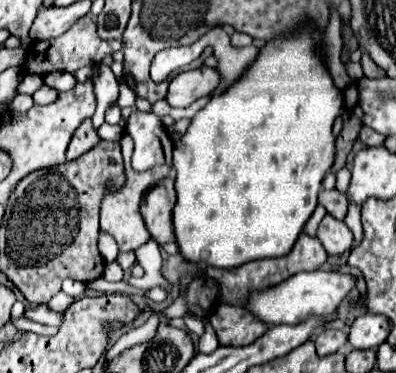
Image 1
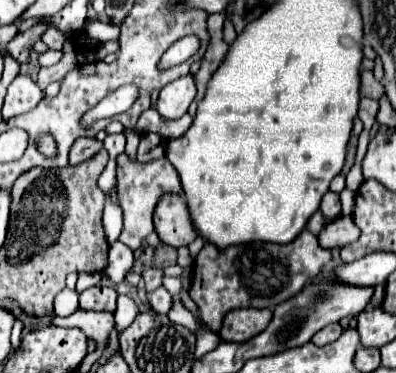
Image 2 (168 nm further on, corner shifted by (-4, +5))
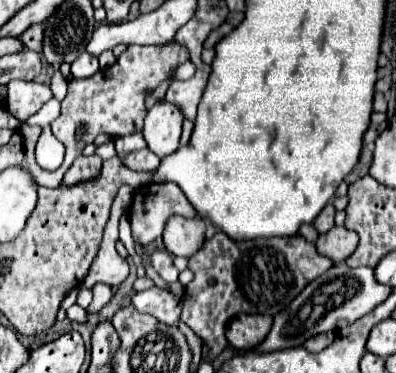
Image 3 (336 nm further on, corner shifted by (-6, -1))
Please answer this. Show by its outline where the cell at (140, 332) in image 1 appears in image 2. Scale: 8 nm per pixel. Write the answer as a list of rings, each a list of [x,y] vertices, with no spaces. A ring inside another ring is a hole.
[[[146,268],[142,270],[142,280],[146,282],[146,290],[152,292],[162,284],[162,268]]]

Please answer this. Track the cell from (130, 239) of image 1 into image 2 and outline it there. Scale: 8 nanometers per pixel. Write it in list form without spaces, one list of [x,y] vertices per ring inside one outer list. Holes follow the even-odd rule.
[[[122,152],[116,158],[118,164],[118,202],[120,208],[124,212],[124,228],[120,234],[120,242],[124,242],[130,250],[138,250],[142,246],[142,242],[150,236],[150,232],[154,232],[152,226],[152,212],[154,212],[154,202],[158,202],[160,194],[166,192],[180,192],[180,178],[174,170],[174,166],[162,158],[162,160],[152,160],[148,164],[140,164],[138,160],[130,160],[126,152]]]

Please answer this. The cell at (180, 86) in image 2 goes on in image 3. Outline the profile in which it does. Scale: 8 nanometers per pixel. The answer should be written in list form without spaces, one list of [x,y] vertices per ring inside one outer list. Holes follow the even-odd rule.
[[[154,104],[144,118],[144,140],[150,152],[154,152],[160,160],[174,154],[180,146],[182,132],[182,112],[174,108],[174,104]]]

